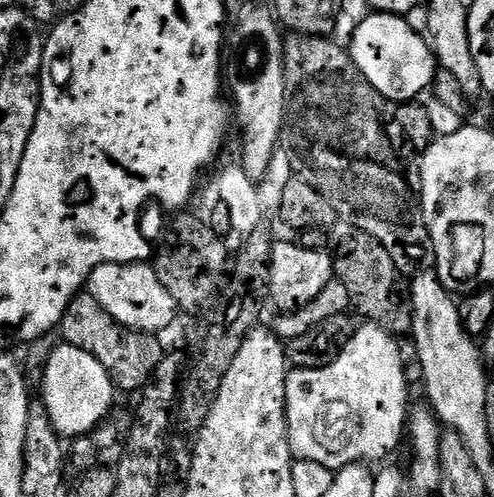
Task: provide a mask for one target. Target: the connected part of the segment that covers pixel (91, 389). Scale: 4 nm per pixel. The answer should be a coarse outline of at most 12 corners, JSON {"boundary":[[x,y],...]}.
{"boundary":[[58,345],[40,402],[59,436],[87,435],[115,406],[104,365]]}

